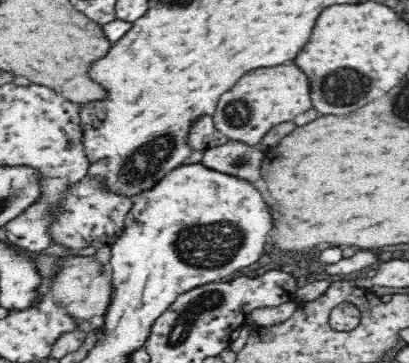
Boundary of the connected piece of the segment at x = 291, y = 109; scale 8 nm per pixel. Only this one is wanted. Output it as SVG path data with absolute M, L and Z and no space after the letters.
M281 64L245 74L229 92L221 96L221 106L212 114L216 127L232 142L257 146L267 130L279 122L293 120L297 114L313 108L311 86L305 72L295 64Z

